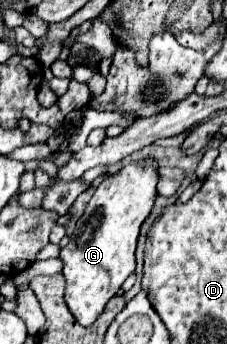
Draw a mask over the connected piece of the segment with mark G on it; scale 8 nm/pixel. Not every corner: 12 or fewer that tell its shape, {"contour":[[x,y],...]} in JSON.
{"contour":[[158,166],[96,188],[60,252],[64,298],[96,322],[134,272]]}

